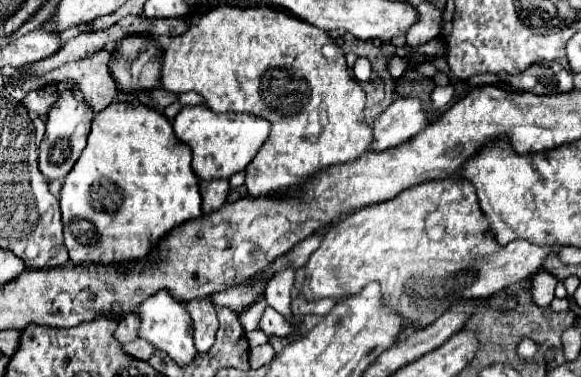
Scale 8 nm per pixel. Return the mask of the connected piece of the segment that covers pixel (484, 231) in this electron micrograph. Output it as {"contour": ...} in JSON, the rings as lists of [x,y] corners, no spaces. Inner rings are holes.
{"contour":[[[454,175],[450,179],[424,181],[398,193],[390,201],[362,207],[334,223],[324,233],[320,247],[308,259],[304,297],[306,301],[320,301],[324,297],[354,295],[368,283],[380,281],[382,293],[390,301],[390,307],[398,309],[406,323],[420,323],[426,327],[458,299],[488,299],[494,293],[532,277],[542,267],[544,259],[558,253],[558,249],[560,245],[542,247],[522,239],[500,245],[490,233],[490,223],[486,223],[486,215],[478,205],[474,185]]]}

